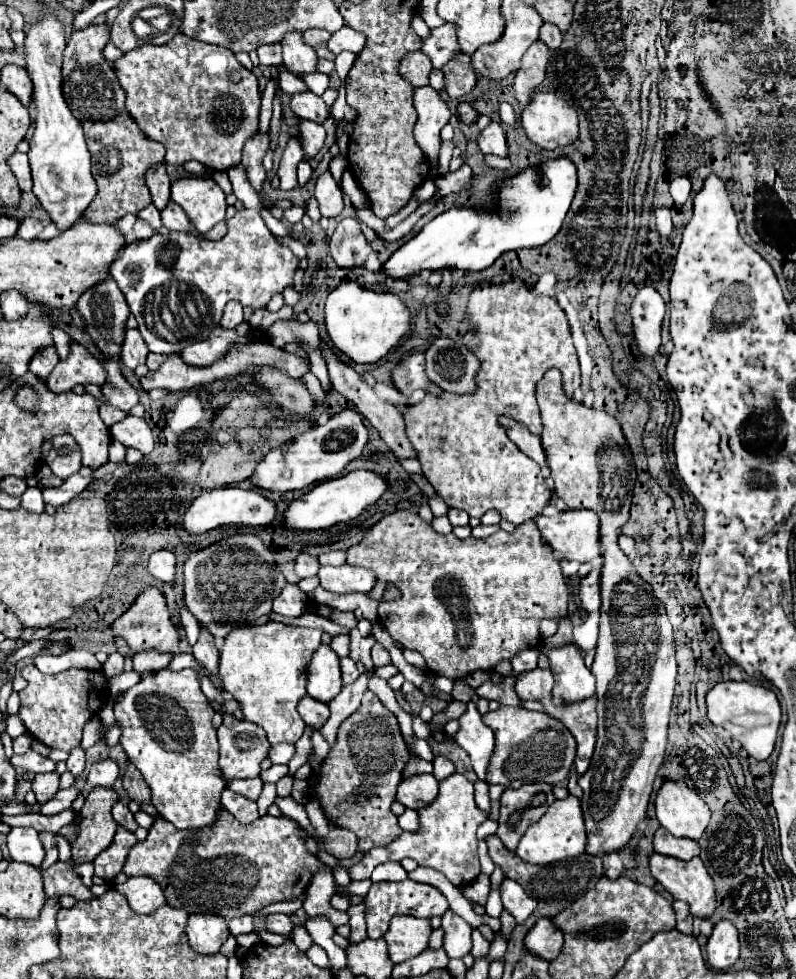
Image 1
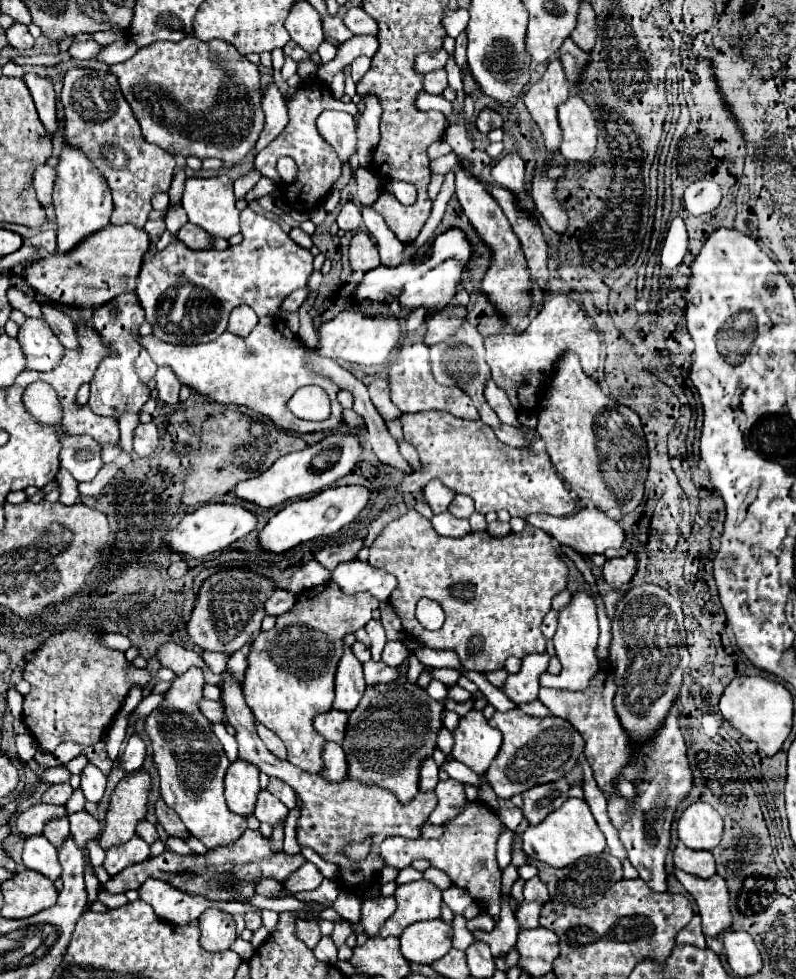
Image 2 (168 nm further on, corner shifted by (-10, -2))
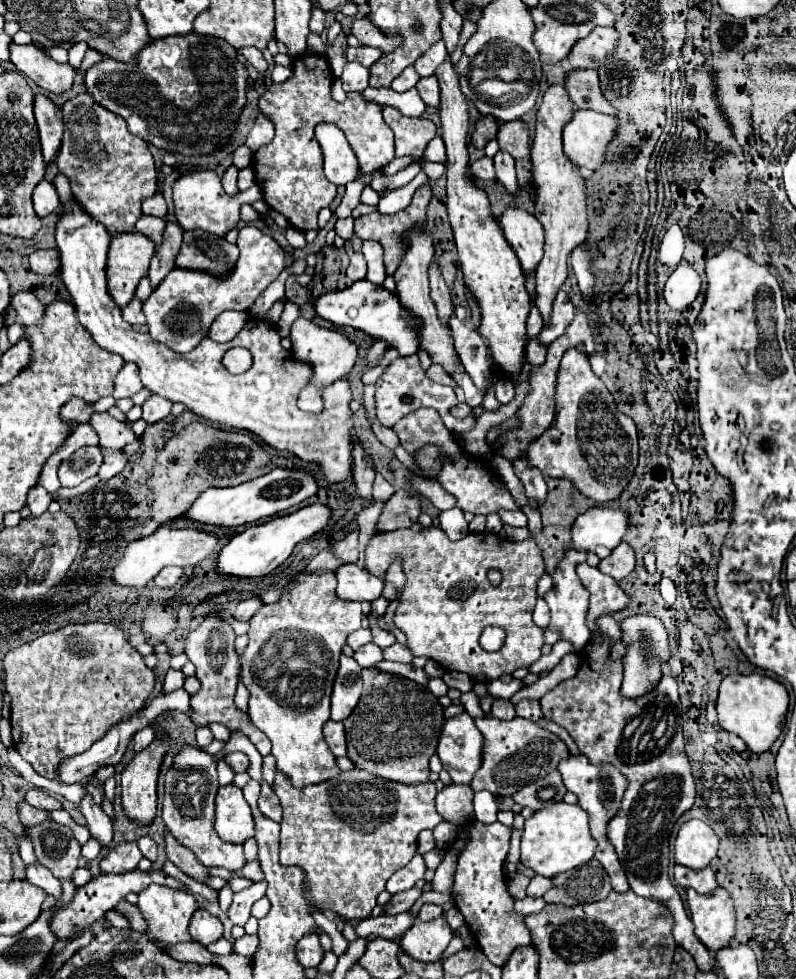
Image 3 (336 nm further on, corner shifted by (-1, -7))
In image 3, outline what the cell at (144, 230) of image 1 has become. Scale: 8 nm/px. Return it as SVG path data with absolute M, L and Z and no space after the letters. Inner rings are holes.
M142 216L142 218L136 222L136 230L138 230L138 232L144 232L144 234L146 234L150 240L154 240L156 244L162 242L164 226L166 226L166 220L164 220L164 218L154 218L154 216Z

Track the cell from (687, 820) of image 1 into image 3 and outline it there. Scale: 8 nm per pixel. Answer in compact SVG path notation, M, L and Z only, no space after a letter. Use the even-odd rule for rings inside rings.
M688 820L682 824L674 844L676 864L690 870L704 870L718 852L716 832L702 820Z

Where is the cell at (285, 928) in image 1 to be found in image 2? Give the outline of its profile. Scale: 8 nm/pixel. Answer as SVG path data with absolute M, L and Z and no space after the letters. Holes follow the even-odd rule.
M297 919L295 921L295 933L297 937L309 947L313 949L317 945L317 941L321 939L321 931L319 925L315 921L305 921L305 919Z

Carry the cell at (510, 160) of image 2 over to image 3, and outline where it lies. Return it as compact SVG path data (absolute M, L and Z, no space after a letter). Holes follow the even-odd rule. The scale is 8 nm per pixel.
M506 208L502 214L502 230L516 252L522 272L526 276L536 272L540 258L544 256L544 236L540 222L520 208Z

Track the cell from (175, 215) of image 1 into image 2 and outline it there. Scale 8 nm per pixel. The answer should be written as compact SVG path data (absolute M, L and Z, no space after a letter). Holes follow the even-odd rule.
M185 223L181 227L181 233L177 233L177 239L181 239L191 249L227 249L229 247L227 239L217 239L193 223Z

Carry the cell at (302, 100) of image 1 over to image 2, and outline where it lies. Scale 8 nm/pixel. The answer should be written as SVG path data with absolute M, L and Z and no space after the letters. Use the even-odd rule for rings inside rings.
M323 111L317 117L317 129L325 141L333 145L341 163L347 163L357 149L357 135L353 117L345 111Z

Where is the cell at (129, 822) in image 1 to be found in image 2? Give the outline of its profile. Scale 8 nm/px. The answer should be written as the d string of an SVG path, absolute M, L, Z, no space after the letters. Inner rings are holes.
M141 819L141 821L137 823L137 835L139 835L143 841L147 841L147 843L155 843L155 841L159 839L153 823L149 823L149 821L145 821L145 819Z

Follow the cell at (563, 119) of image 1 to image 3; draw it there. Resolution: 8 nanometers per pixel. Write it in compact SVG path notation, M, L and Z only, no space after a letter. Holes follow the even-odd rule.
M576 110L564 128L564 152L576 166L596 170L606 160L608 144L618 134L618 118L594 110Z

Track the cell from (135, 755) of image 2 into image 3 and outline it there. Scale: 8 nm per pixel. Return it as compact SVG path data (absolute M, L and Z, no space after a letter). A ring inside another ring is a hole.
M146 726L140 732L136 732L134 734L134 748L136 748L136 752L144 750L152 740L154 740L154 728L152 726Z

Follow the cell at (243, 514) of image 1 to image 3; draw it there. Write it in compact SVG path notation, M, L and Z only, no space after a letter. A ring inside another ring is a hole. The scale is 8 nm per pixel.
M160 526L150 536L134 540L126 546L122 560L112 570L112 580L120 586L146 586L166 566L196 566L200 560L214 554L214 546L218 544L218 540L218 536L200 530L176 530Z

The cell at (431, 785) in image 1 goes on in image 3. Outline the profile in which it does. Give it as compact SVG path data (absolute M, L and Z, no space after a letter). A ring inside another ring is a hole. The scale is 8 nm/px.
M450 784L436 796L438 814L452 824L466 824L474 820L474 792L470 786Z

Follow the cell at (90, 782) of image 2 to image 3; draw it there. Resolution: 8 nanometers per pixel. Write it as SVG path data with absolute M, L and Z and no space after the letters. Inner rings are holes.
M90 796L82 798L82 804L80 804L80 810L88 822L88 830L90 830L90 836L94 836L102 848L108 848L112 838L114 838L114 826L112 826L112 820L104 814L104 810L100 806L94 804L94 800Z

